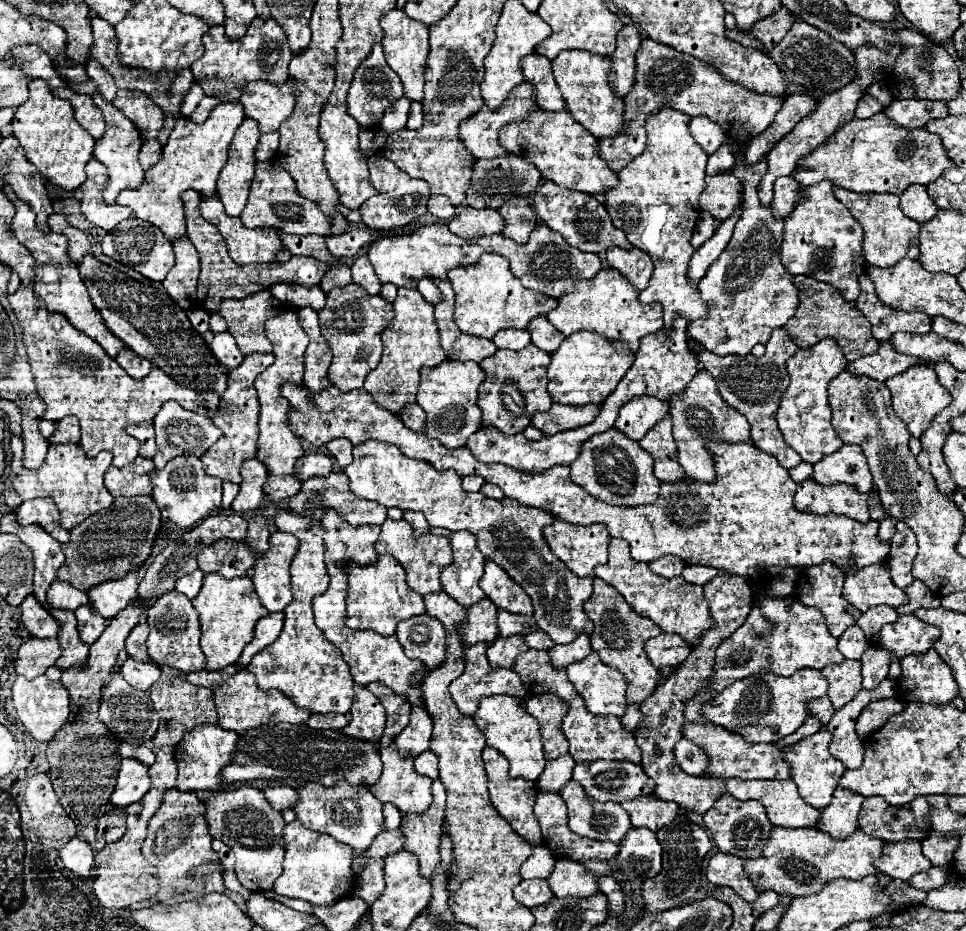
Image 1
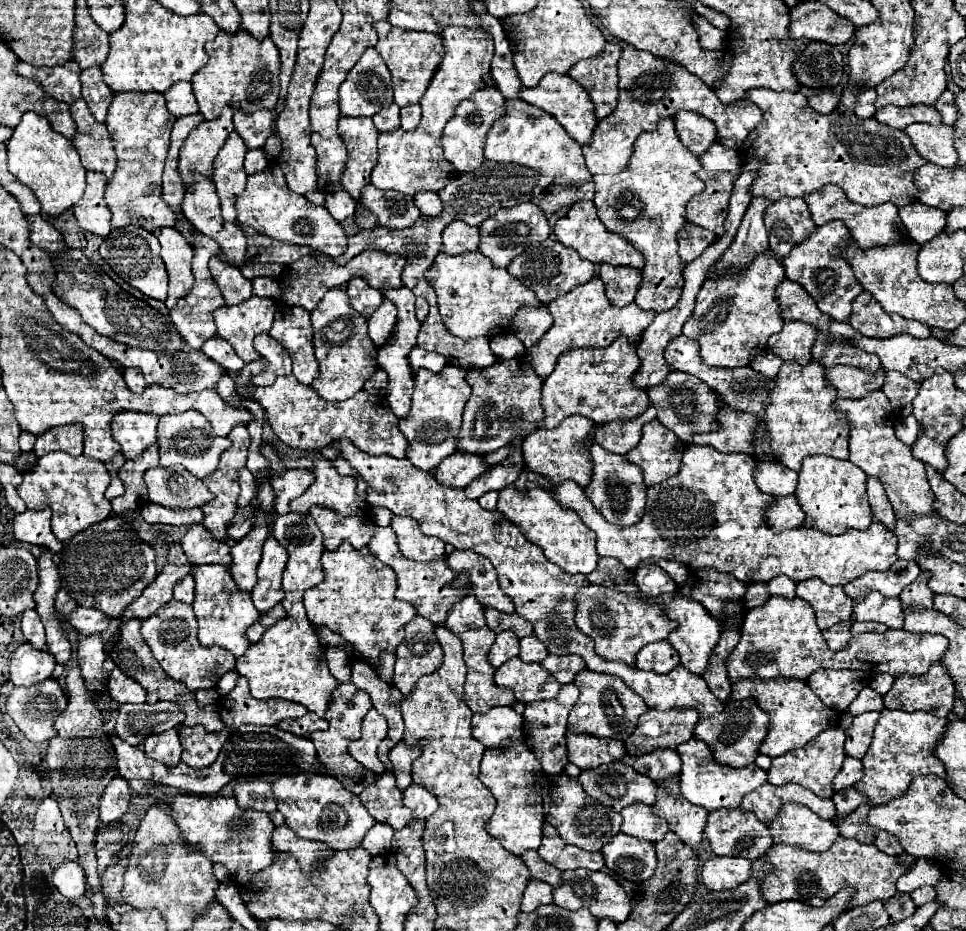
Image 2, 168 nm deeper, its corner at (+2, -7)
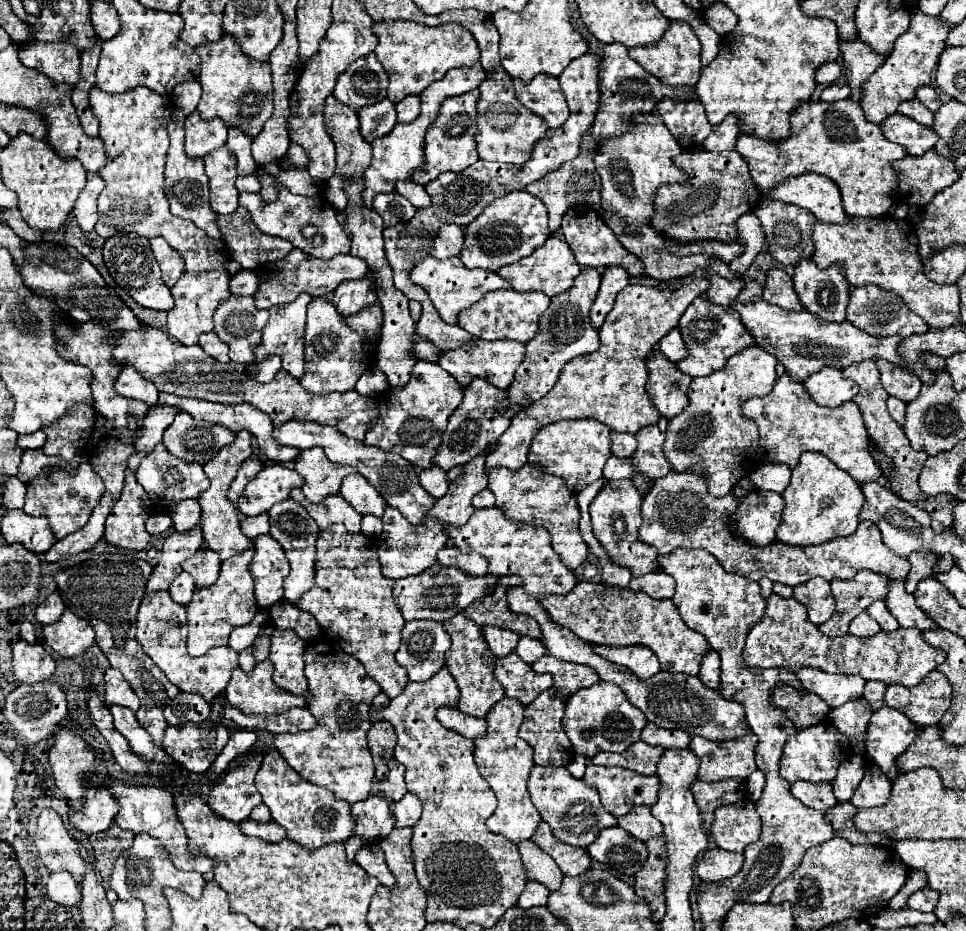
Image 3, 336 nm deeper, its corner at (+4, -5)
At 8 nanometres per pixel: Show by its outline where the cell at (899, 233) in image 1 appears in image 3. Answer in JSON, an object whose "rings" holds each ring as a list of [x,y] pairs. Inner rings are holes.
{"rings":[[[802,173],[784,179],[770,191],[770,199],[806,207],[822,223],[848,223],[850,217],[842,209],[838,185],[824,175]]]}

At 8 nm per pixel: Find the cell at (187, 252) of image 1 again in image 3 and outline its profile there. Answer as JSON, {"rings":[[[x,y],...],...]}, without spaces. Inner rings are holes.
{"rings":[[[162,237],[150,239],[150,247],[162,269],[164,283],[168,287],[172,287],[182,275],[182,257],[178,257],[178,253],[174,253],[174,249],[170,249],[170,245],[166,245],[166,241]]]}

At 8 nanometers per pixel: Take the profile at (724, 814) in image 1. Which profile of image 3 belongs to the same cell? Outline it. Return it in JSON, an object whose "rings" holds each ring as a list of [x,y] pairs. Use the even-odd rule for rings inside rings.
{"rings":[[[750,799],[734,805],[724,805],[716,811],[712,823],[712,837],[724,851],[744,851],[746,845],[760,837],[760,817]]]}

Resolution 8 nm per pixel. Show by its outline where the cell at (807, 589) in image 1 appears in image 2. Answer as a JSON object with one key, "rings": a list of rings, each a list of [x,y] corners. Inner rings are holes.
{"rings":[[[808,579],[796,585],[796,597],[806,599],[816,613],[818,627],[822,631],[844,623],[852,617],[852,599],[844,593],[844,587],[826,585],[822,579]]]}

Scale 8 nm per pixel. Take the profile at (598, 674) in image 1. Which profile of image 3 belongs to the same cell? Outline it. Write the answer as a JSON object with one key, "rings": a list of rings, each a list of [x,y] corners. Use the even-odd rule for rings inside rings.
{"rings":[[[598,681],[598,685],[592,685],[590,689],[580,689],[566,701],[566,711],[562,717],[562,729],[566,731],[572,749],[578,755],[594,757],[600,751],[612,751],[622,753],[636,741],[640,741],[640,731],[646,725],[646,717],[634,709],[626,701],[626,695],[618,685],[610,685],[604,681]]]}

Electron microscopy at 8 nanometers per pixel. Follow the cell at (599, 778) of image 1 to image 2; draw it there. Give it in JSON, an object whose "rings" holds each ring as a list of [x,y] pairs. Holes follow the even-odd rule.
{"rings":[[[620,761],[582,771],[578,781],[592,799],[598,799],[614,811],[622,811],[636,801],[646,805],[656,801],[656,783]]]}

